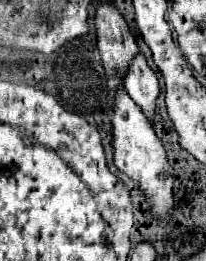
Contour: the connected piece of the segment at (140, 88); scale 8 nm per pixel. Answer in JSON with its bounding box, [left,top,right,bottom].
[124,53,160,123]

